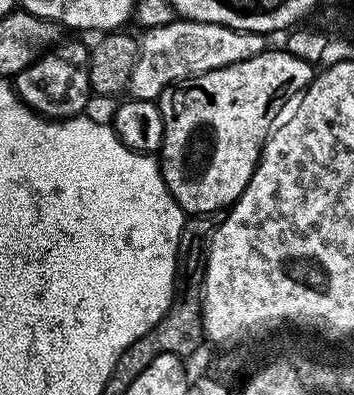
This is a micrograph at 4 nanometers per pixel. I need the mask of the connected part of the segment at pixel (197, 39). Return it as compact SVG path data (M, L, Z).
M176 18L169 26L157 26L146 29L139 40L139 57L133 66L131 80L127 84L127 92L137 100L158 101L159 96L170 84L179 80L187 80L190 76L200 76L209 70L217 70L221 66L229 66L233 62L241 62L261 54L268 47L268 37L262 32L242 32L229 26L210 24Z

